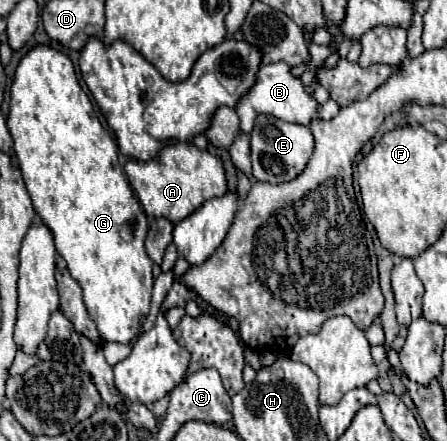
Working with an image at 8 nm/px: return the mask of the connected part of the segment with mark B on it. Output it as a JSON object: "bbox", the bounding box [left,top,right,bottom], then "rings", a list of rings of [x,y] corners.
{"bbox":[235,61,319,133],"rings":[[[285,61],[263,65],[261,71],[259,71],[259,77],[257,77],[257,83],[253,85],[251,93],[247,97],[243,97],[239,101],[239,105],[235,107],[235,111],[237,111],[239,119],[241,119],[241,131],[243,133],[251,133],[253,121],[255,121],[255,117],[259,113],[273,115],[277,119],[297,123],[297,125],[309,125],[317,117],[317,109],[319,109],[319,103],[307,91],[307,87],[303,85],[301,77],[291,73],[291,67]]]}

